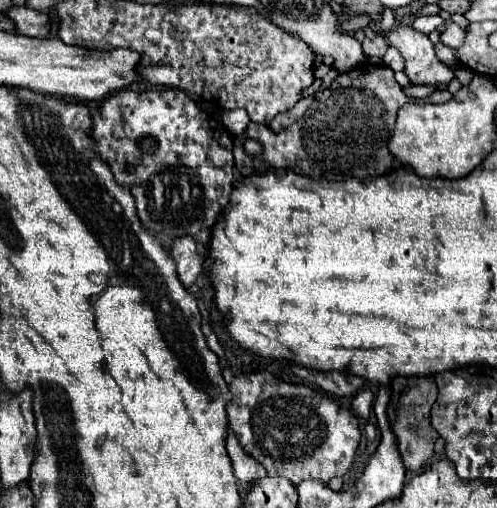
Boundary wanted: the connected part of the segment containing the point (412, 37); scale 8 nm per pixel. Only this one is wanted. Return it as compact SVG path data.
M400 26L390 32L378 32L386 42L400 50L406 60L404 72L412 84L448 84L454 70L436 58L434 44L426 34L412 26Z

